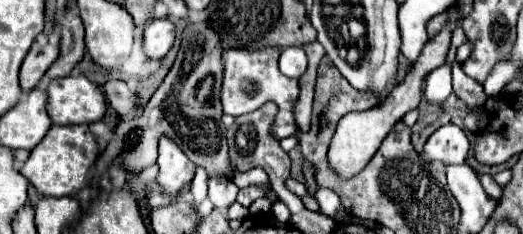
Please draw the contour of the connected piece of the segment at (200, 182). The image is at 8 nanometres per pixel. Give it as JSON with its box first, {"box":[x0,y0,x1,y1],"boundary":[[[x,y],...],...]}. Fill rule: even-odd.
{"box":[192,169,208,205],"boundary":[[[202,169],[196,171],[196,177],[192,181],[192,195],[194,195],[194,205],[200,205],[202,199],[206,199],[206,191],[208,191],[208,177]]]}

